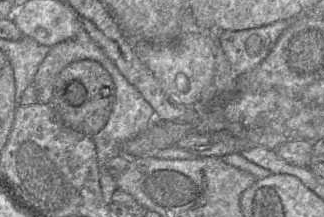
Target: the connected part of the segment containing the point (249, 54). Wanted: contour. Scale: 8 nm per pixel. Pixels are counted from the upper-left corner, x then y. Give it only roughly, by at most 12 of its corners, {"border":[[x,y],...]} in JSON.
{"border":[[291,21],[224,30],[220,47],[238,75],[255,69]]}

